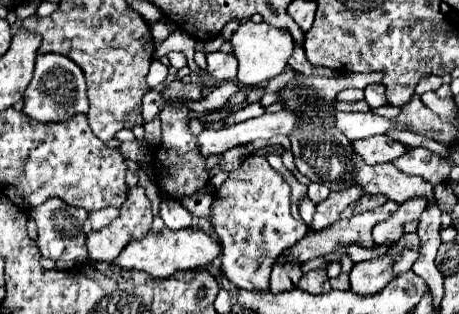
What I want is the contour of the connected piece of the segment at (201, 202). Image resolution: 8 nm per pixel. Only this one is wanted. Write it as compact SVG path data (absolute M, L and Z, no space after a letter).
M209 186L205 190L199 190L197 194L191 194L191 196L181 200L185 210L197 210L197 216L201 216L201 218L211 216L211 202L213 202L213 196L211 196Z

